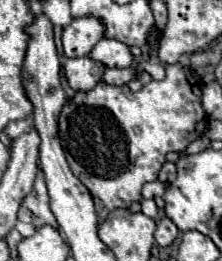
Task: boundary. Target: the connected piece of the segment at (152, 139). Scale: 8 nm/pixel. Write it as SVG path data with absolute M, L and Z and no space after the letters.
M174 63L166 65L164 81L150 81L140 91L130 91L126 85L106 85L98 83L94 89L84 95L76 95L62 107L60 113L60 141L66 151L68 165L72 173L86 185L90 191L96 213L100 219L106 219L110 211L118 207L130 207L134 201L142 201L140 189L146 181L158 179L158 171L166 161L170 151L184 151L192 141L204 135L206 131L206 113L200 101L200 81L188 65Z

